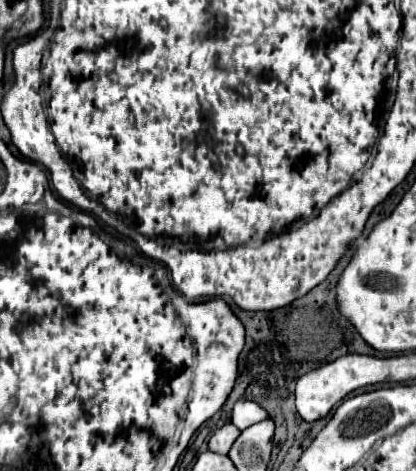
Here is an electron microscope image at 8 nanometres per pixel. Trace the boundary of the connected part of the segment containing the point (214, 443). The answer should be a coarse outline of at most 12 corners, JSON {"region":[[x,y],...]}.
{"region":[[224,424],[208,442],[216,454],[228,454],[240,430]]}

